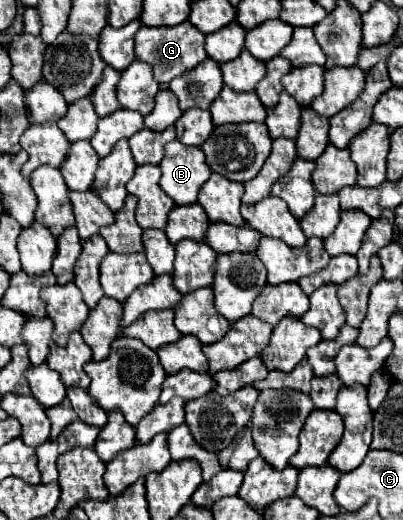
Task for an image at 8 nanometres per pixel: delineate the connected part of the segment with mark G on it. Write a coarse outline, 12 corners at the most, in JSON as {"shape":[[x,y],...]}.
{"shape":[[189,20],[135,34],[137,60],[167,86],[207,58]]}

